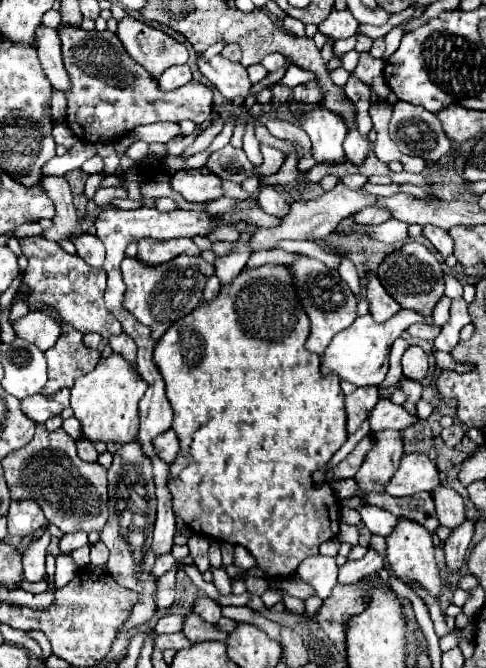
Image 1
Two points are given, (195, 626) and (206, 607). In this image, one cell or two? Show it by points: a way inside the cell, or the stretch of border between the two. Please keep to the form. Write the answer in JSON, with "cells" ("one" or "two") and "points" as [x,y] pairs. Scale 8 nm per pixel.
{"cells":"two","points":[[191,612],[195,612],[198,616],[201,616],[204,620],[206,620],[206,622],[216,625]]}

